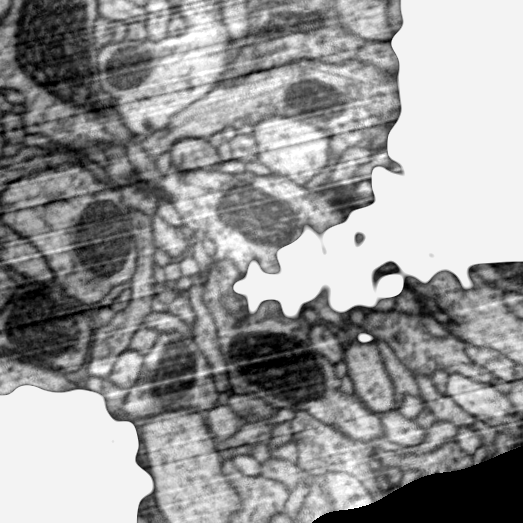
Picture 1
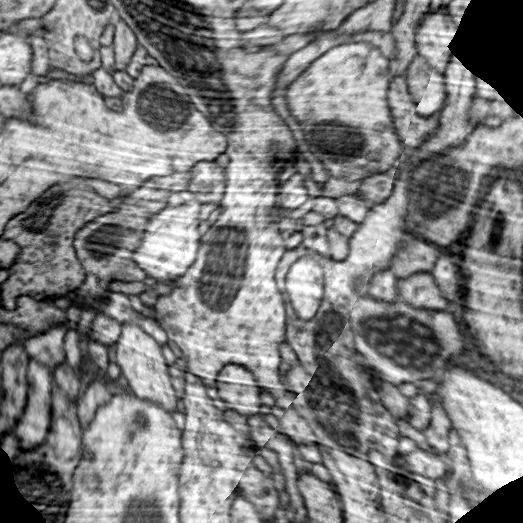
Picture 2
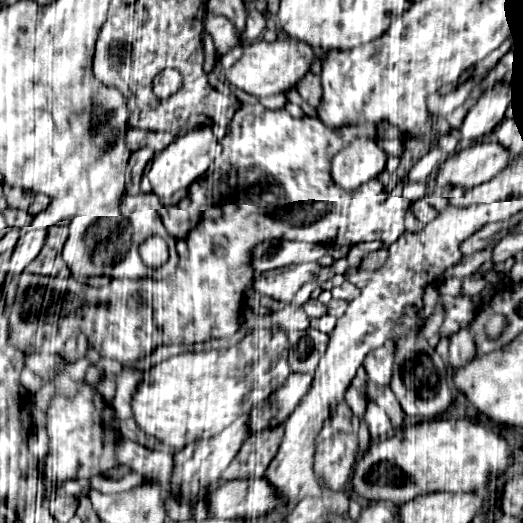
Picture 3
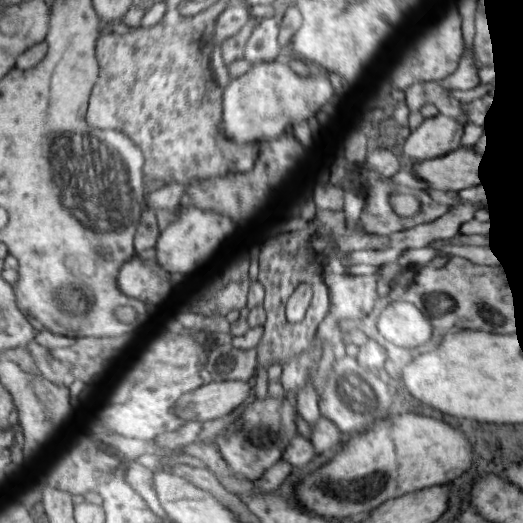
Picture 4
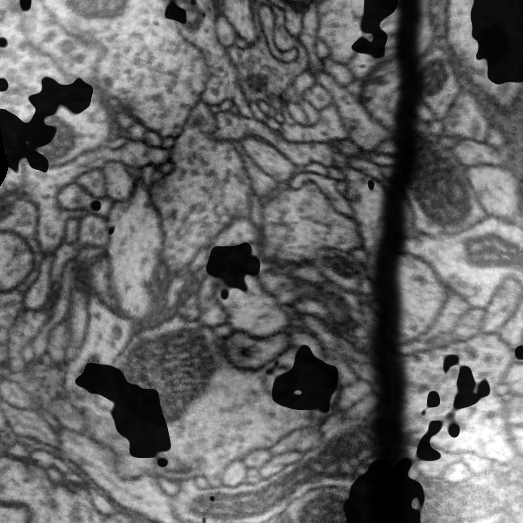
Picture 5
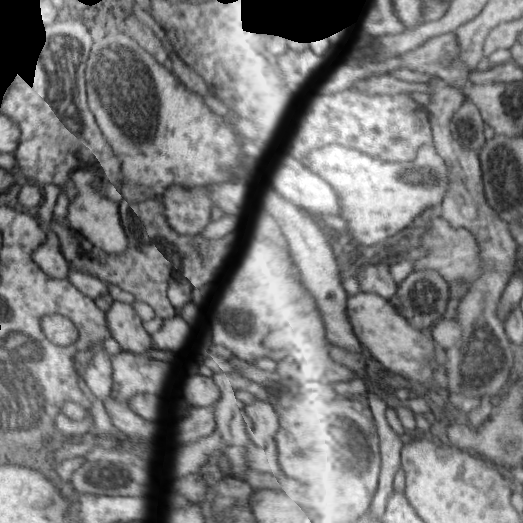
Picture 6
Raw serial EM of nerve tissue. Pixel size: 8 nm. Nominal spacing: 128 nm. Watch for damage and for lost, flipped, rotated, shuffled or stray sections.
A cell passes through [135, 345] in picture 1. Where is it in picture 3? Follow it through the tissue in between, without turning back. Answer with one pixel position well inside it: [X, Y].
[378, 366]

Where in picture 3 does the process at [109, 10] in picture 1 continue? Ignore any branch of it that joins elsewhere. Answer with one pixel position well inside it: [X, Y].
[16, 260]

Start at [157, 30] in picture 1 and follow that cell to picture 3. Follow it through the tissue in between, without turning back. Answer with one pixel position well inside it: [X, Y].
[19, 200]

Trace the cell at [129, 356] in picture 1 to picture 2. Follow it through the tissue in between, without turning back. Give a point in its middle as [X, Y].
[421, 291]

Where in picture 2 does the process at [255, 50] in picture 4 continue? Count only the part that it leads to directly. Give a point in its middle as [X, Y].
[100, 355]

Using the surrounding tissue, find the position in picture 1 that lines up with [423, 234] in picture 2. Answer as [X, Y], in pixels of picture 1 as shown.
[80, 351]

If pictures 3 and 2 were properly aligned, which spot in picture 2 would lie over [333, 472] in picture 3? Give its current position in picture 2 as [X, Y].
[479, 184]

